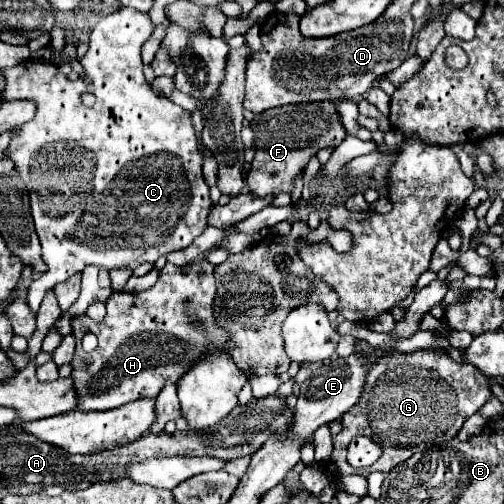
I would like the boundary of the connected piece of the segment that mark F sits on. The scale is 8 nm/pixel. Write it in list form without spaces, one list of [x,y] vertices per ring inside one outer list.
[[[313,101],[305,105],[283,105],[259,113],[251,121],[255,133],[255,159],[245,175],[247,187],[257,197],[293,193],[293,185],[303,167],[313,159],[323,147],[337,147],[347,131],[341,123],[335,101]]]

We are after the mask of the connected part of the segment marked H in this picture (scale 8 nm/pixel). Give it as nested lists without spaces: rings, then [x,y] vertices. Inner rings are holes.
[[[205,259],[185,267],[167,263],[151,289],[141,293],[113,293],[107,299],[107,315],[101,323],[95,323],[87,315],[71,319],[73,337],[77,341],[71,361],[73,387],[79,393],[77,409],[107,411],[135,399],[157,397],[165,381],[177,381],[205,349],[229,347],[225,329],[217,325],[211,311],[215,295],[213,269],[215,267]],[[81,327],[87,327],[99,339],[93,353],[81,347]]]

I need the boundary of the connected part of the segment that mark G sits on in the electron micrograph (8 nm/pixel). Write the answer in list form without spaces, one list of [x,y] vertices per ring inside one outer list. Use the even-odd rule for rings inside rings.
[[[445,347],[389,353],[389,357],[381,357],[381,361],[369,369],[361,401],[343,415],[343,431],[333,435],[333,453],[325,467],[335,477],[367,477],[373,469],[387,473],[395,465],[407,461],[415,451],[451,441],[465,419],[475,415],[491,397],[491,379],[469,363],[455,363]],[[361,435],[379,443],[383,453],[371,467],[355,469],[347,463],[345,453],[351,439]]]

